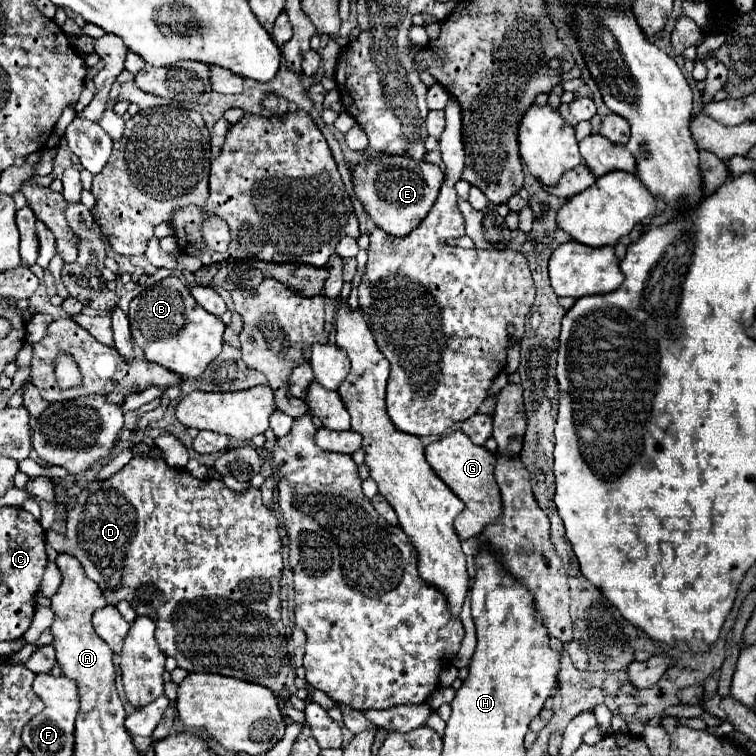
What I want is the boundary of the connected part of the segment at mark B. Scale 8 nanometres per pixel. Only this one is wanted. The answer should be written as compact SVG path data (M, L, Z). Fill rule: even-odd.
M178 277L162 279L136 295L130 301L128 319L134 343L144 351L146 361L158 363L182 379L196 379L220 355L224 323L202 309Z

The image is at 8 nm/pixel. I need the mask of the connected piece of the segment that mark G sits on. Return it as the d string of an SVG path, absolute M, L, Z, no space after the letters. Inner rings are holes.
M454 431L446 435L440 441L434 441L426 447L426 461L434 469L434 473L456 493L466 509L456 517L454 529L460 539L472 539L482 529L490 523L494 523L500 517L500 489L494 481L494 467L496 467L496 457L484 447L478 447L470 441L470 437L462 431Z

